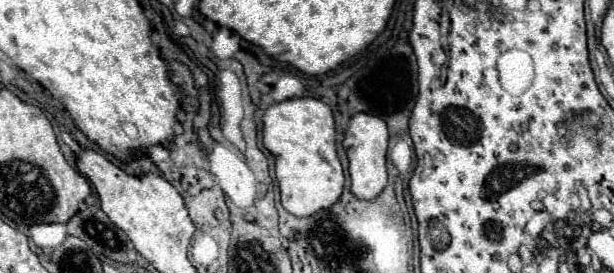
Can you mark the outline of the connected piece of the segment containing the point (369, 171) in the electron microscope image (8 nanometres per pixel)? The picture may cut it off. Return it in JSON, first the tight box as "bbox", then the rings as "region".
{"bbox":[344,113,388,199],"region":[[[356,113],[350,119],[350,125],[346,129],[344,137],[344,149],[350,159],[350,191],[358,199],[374,199],[388,183],[388,171],[386,171],[386,149],[388,149],[388,125],[384,119],[370,115],[370,113]]]}

